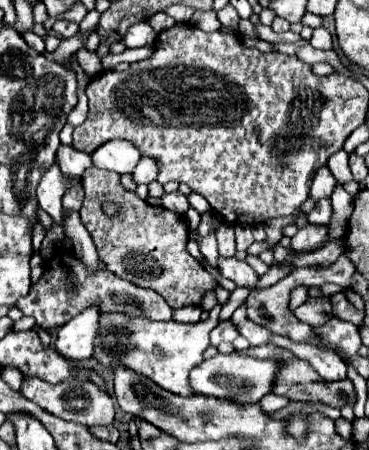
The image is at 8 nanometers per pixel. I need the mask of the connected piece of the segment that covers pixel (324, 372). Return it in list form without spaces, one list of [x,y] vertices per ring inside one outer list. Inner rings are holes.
[[[271,336],[271,344],[291,350],[295,356],[307,360],[323,380],[343,380],[347,378],[347,366],[339,354],[331,350],[315,348],[309,342],[293,342],[283,336]]]

